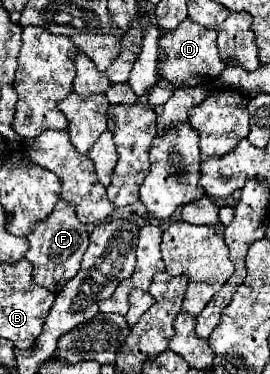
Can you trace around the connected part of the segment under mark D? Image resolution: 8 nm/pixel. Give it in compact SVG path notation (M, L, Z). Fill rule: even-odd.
M190 19L180 23L178 29L172 29L158 39L158 57L164 57L164 61L158 61L158 67L156 67L158 75L176 87L210 85L226 67L224 61L220 61L218 57L216 31L196 25Z

